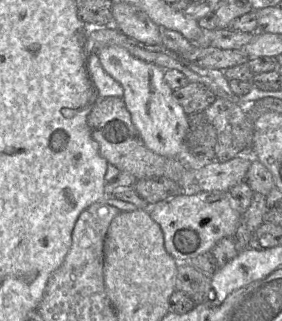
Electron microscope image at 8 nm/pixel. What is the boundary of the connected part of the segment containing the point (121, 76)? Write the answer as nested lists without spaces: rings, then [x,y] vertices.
[[[107,46],[99,50],[101,66],[123,87],[123,100],[140,137],[148,149],[166,157],[184,161],[186,137],[189,131],[188,115],[174,97],[173,90],[164,79],[160,66],[132,56],[120,46]]]

